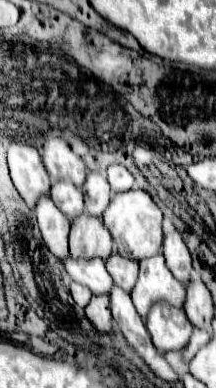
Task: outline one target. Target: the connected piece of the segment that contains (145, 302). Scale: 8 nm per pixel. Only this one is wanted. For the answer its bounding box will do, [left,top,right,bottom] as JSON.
[131,255,185,319]

